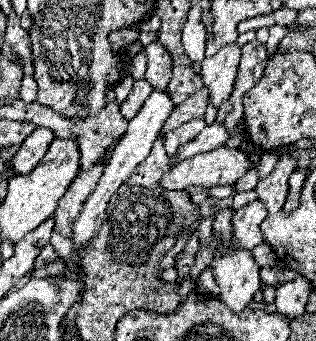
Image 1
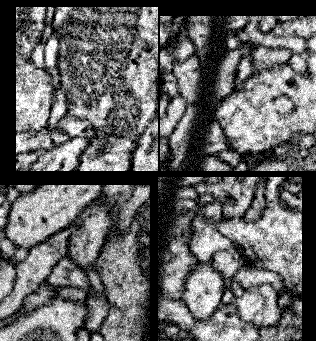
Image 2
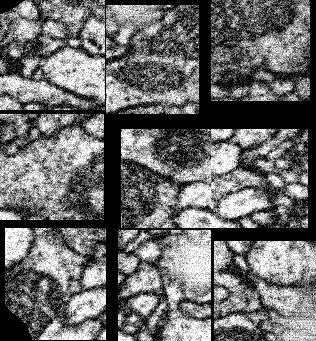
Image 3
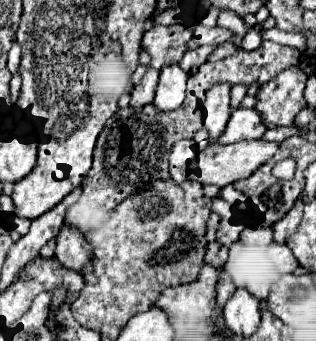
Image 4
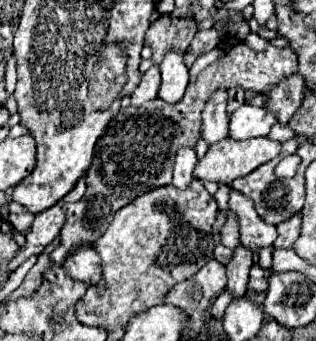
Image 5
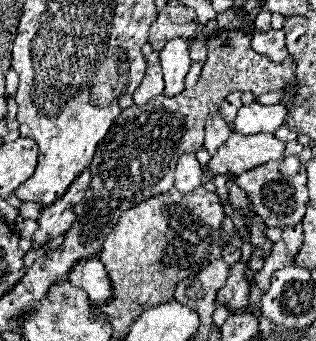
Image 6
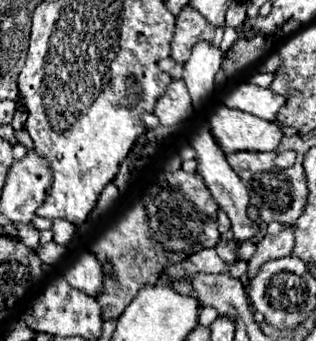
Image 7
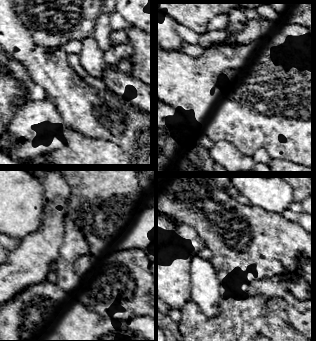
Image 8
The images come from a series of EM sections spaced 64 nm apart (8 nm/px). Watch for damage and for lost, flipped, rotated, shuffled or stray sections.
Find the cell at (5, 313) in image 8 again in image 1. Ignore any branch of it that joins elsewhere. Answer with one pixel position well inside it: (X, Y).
(291, 298)

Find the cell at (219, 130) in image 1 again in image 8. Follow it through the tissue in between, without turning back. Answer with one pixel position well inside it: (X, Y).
(203, 285)

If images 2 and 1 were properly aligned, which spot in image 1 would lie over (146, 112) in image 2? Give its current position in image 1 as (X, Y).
(102, 101)

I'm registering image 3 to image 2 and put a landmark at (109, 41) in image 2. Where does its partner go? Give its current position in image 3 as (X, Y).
(232, 18)

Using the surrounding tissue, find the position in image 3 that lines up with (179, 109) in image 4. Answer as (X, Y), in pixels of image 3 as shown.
(213, 173)

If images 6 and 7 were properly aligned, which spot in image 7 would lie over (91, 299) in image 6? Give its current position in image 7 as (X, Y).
(72, 281)

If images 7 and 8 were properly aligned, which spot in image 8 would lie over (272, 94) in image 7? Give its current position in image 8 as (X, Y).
(209, 295)

